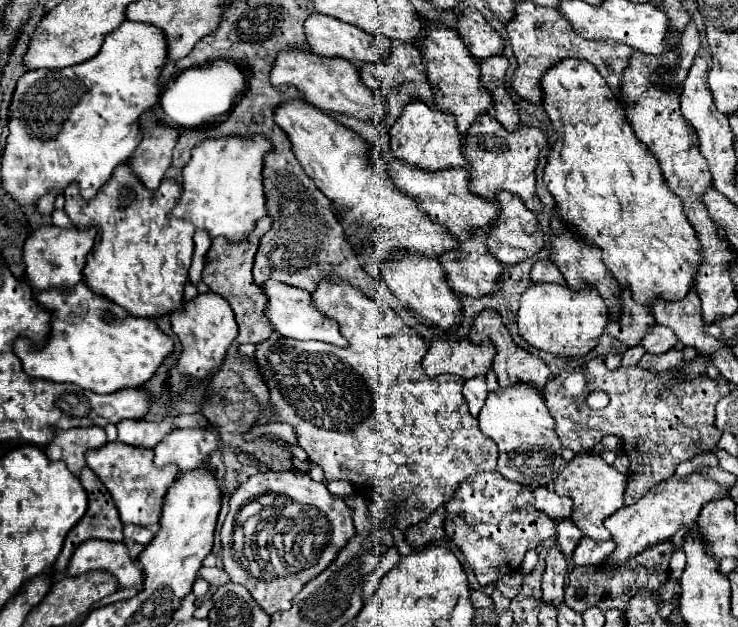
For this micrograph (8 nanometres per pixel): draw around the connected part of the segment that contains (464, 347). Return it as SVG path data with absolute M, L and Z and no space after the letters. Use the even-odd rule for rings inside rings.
M433 340L429 346L429 352L423 358L423 370L427 376L435 378L439 374L457 374L463 380L469 380L473 376L485 376L491 366L493 366L493 358L495 358L495 346L491 342L483 342L483 344L473 344L473 342L445 342L445 340Z

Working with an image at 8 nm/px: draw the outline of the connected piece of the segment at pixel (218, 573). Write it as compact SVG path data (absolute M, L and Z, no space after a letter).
M201 568L199 576L205 578L213 588L219 588L219 586L229 582L229 574L225 570L221 570L221 568Z

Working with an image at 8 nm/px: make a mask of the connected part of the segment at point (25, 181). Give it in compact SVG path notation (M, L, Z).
M125 20L117 30L113 30L111 34L107 34L99 54L79 66L69 66L69 68L61 68L61 70L29 70L27 74L23 74L17 82L17 88L15 88L15 94L13 94L13 100L11 100L11 106L9 106L9 112L11 112L11 118L9 118L9 138L7 138L7 148L5 148L5 154L3 154L3 168L1 168L1 174L3 174L3 188L15 198L19 200L19 204L35 204L41 196L45 196L49 190L57 190L57 188L67 188L71 182L77 182L79 188L81 188L81 194L85 196L85 200L91 200L97 190L109 180L111 172L115 170L115 166L119 162L125 162L131 158L131 154L135 152L137 144L143 140L143 134L141 134L141 124L139 124L139 118L145 110L153 108L157 102L159 102L159 96L161 96L161 84L159 84L159 76L161 76L161 70L167 62L167 40L165 40L165 34L161 28L153 26L153 24L141 24L141 22L129 22Z

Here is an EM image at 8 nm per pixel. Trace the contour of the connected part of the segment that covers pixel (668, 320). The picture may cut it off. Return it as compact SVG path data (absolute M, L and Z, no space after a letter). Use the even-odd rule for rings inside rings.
M689 292L683 300L679 302L665 302L665 300L659 300L659 304L653 304L651 306L651 312L657 320L657 324L661 326L669 326L677 336L679 336L679 342L687 344L687 346L693 346L697 352L715 352L715 348L719 348L719 340L711 338L705 334L705 326L699 324L699 296L697 292Z

